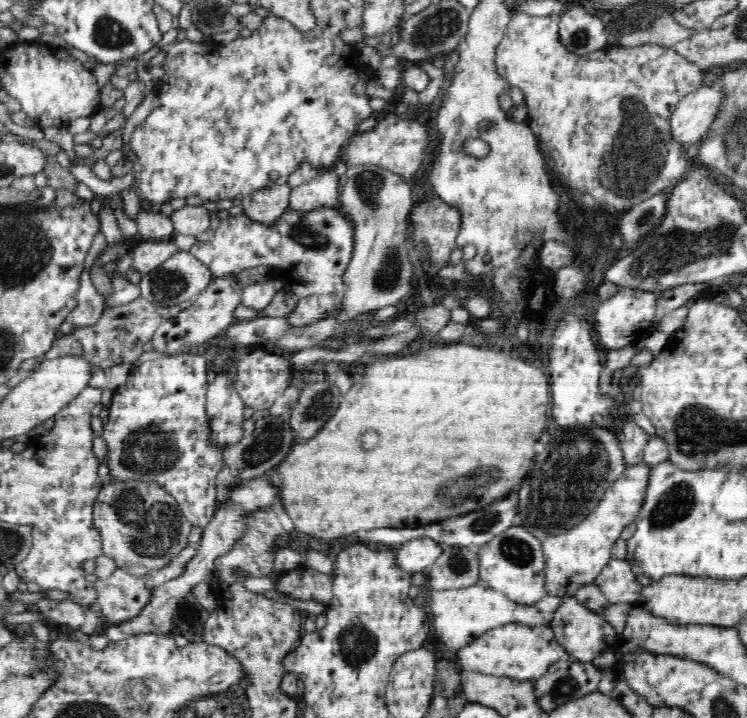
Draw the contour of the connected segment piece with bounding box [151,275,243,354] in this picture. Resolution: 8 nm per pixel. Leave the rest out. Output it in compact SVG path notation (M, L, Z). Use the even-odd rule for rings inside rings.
M235 275L214 278L210 285L193 299L193 304L188 309L166 320L156 329L151 338L152 348L164 354L190 352L194 346L200 346L218 333L224 333L230 325L235 324L237 319L234 317L234 311L242 304L243 288L237 287L236 283L238 280Z

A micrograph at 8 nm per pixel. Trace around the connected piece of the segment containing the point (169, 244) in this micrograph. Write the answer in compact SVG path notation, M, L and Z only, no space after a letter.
M147 240L132 251L134 253L132 268L143 275L161 266L180 250L172 240L166 242Z

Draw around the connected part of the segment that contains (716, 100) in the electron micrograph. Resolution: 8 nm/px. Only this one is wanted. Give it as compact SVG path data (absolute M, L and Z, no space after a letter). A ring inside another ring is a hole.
M702 85L687 94L671 112L672 137L682 146L703 140L724 100L724 91L715 85Z

